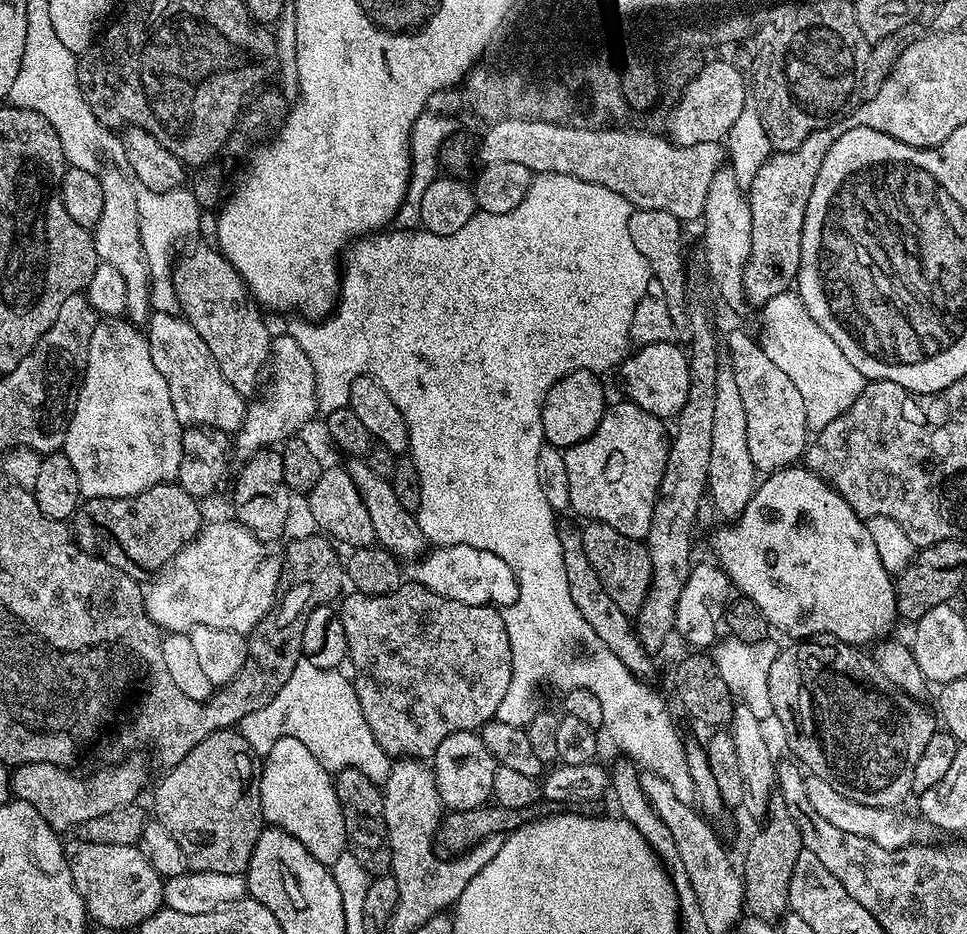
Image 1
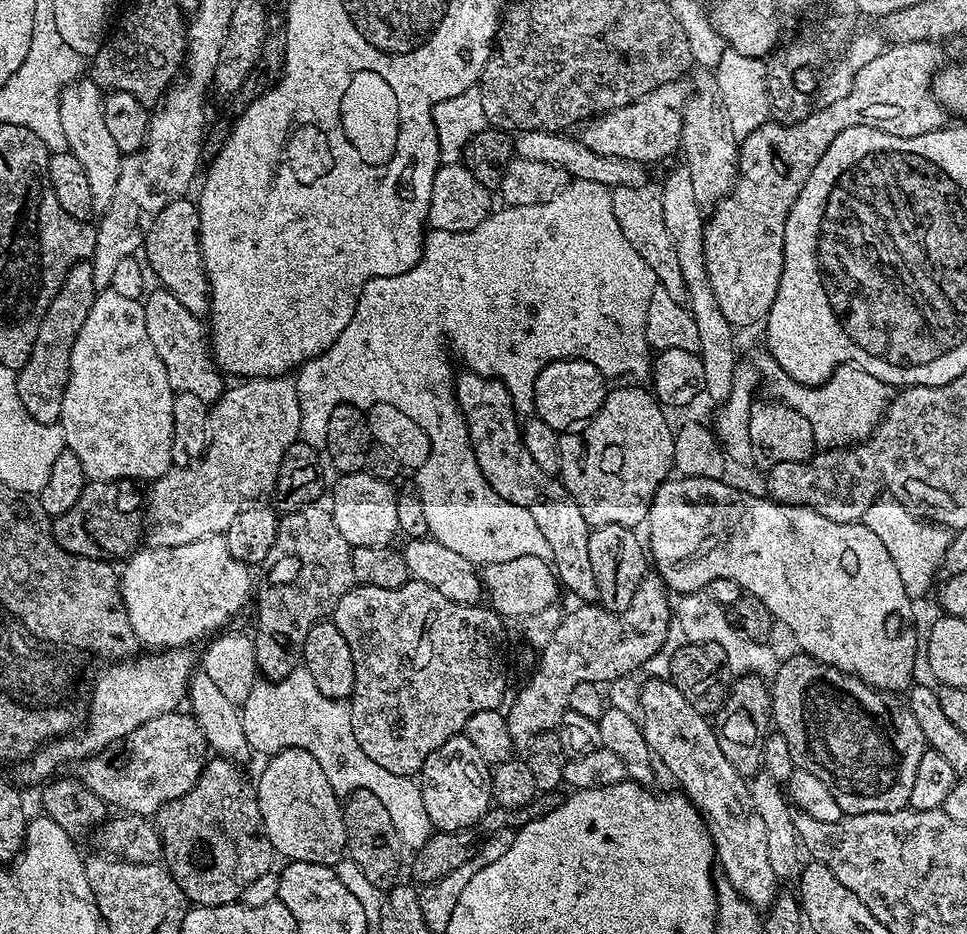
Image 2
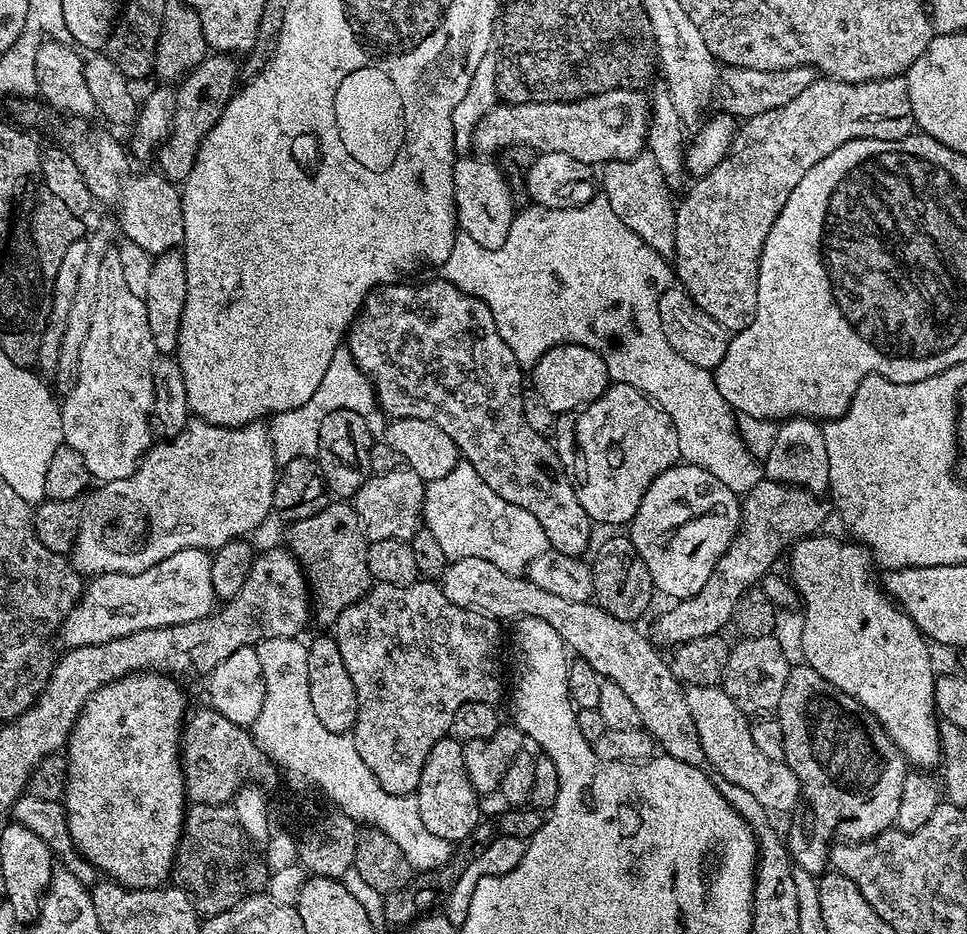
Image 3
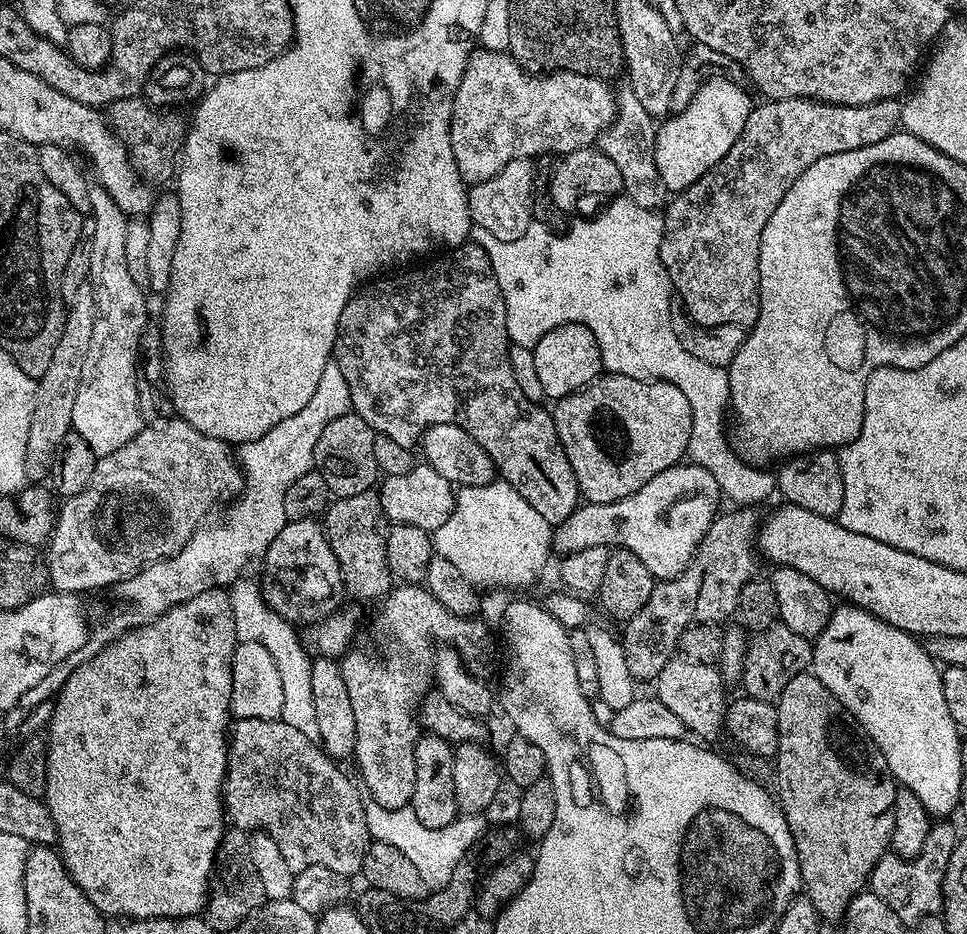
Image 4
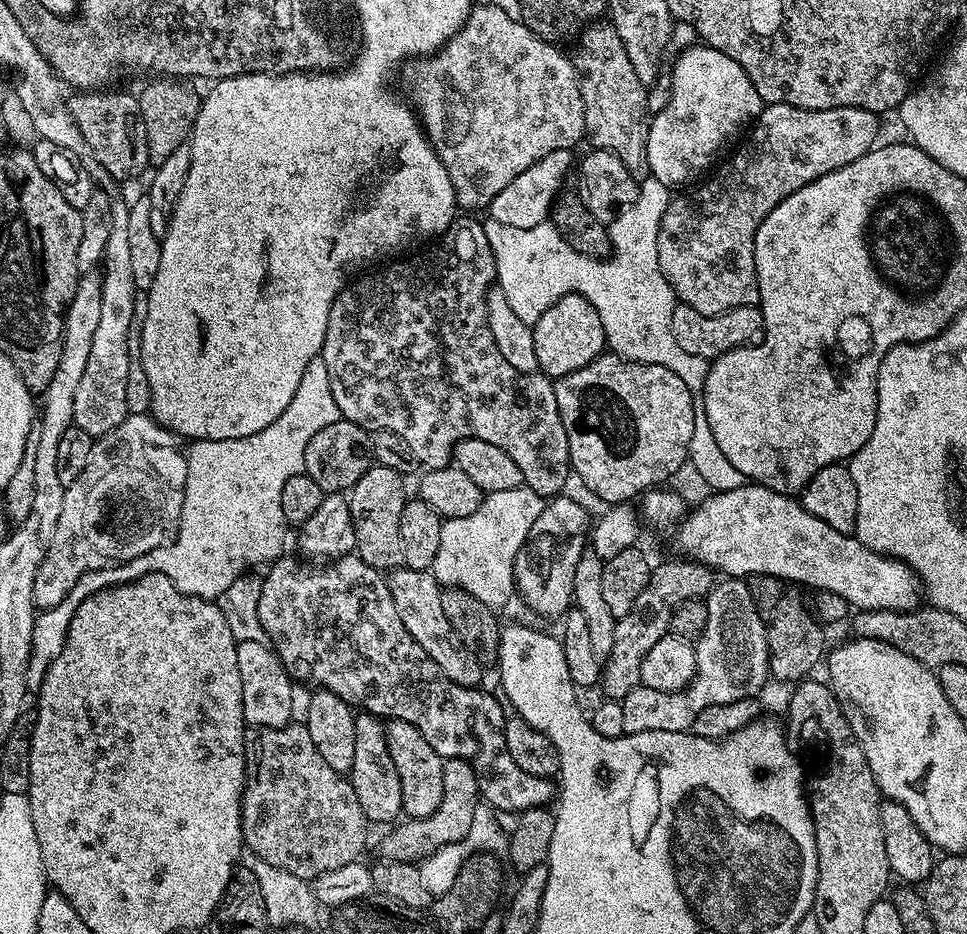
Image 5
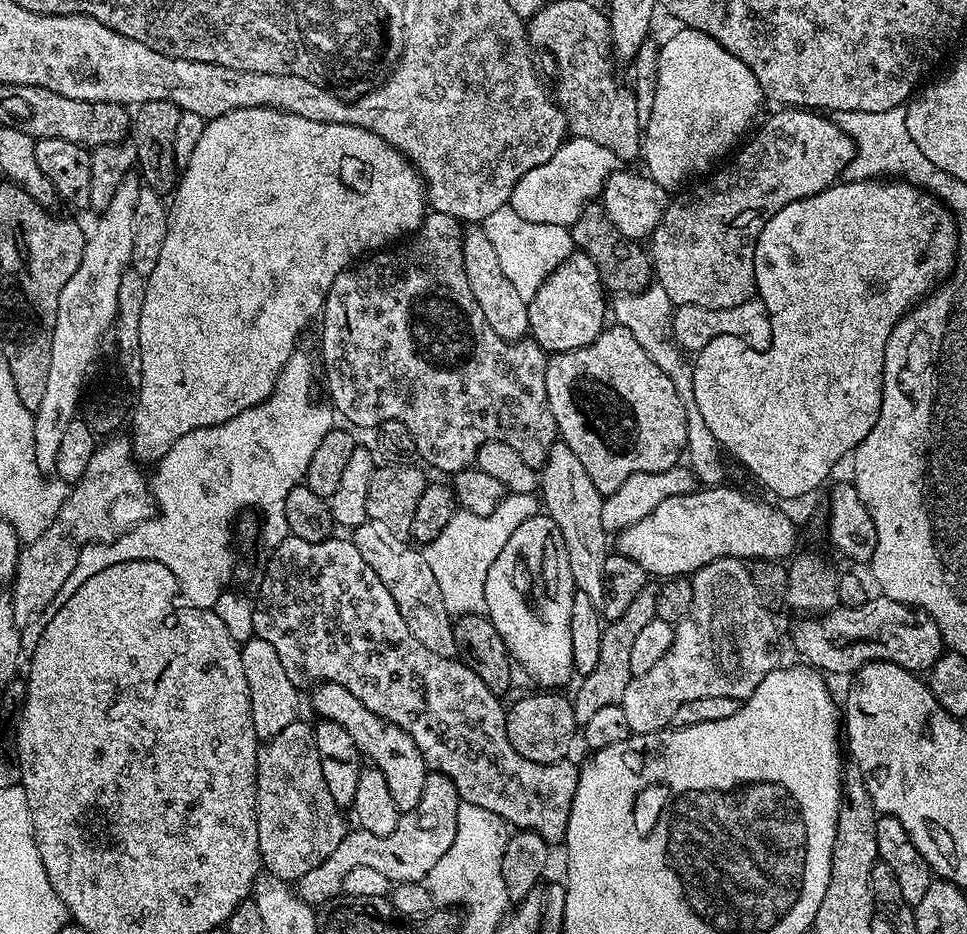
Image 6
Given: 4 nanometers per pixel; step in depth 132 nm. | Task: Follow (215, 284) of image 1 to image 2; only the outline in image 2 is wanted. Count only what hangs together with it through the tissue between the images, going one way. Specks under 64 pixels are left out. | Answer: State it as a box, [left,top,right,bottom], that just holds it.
[142,198,209,317]

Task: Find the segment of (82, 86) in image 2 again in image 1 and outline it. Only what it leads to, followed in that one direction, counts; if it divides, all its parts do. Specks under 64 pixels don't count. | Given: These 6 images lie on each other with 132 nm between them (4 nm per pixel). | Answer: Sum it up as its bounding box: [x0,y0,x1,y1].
[92,168,152,326]

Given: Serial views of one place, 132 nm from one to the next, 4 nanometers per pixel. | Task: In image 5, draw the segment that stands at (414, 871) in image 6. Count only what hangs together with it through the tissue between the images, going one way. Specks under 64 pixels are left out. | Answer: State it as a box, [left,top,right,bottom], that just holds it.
[383,758,482,862]

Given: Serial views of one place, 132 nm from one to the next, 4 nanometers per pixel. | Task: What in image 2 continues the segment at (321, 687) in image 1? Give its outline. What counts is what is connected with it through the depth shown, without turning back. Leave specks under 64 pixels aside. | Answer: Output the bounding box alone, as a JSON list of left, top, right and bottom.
[240,666,434,850]

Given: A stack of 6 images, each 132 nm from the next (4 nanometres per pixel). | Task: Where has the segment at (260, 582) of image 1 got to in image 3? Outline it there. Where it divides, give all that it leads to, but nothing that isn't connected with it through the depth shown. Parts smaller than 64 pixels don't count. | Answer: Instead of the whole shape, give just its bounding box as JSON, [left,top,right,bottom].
[58,548,218,649]

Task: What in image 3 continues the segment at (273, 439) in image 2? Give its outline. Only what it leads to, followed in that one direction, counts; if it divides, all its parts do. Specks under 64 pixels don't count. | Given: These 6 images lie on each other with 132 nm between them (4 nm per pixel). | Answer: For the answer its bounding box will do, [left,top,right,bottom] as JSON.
[70,418,278,578]

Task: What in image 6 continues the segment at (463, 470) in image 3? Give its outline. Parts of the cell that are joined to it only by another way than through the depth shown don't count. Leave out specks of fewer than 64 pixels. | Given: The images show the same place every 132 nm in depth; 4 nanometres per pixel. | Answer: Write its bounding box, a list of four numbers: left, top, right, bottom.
[422,492,542,618]

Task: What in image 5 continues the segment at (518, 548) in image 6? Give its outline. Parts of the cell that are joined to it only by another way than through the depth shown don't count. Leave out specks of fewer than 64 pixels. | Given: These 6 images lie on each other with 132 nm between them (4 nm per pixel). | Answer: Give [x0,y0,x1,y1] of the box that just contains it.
[514,494,590,617]

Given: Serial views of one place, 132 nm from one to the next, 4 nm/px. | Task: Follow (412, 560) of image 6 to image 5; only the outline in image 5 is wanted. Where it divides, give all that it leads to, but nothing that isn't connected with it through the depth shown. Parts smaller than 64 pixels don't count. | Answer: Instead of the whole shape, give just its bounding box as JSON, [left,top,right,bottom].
[386,566,485,688]

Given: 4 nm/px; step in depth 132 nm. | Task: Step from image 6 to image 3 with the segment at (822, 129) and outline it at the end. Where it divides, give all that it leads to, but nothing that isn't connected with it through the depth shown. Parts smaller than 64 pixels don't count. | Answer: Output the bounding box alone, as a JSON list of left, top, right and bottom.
[674,76,914,330]

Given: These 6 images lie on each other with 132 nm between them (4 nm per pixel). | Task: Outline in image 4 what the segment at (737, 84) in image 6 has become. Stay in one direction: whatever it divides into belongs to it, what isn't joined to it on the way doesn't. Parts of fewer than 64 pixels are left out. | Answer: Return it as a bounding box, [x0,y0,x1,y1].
[654,78,754,193]

